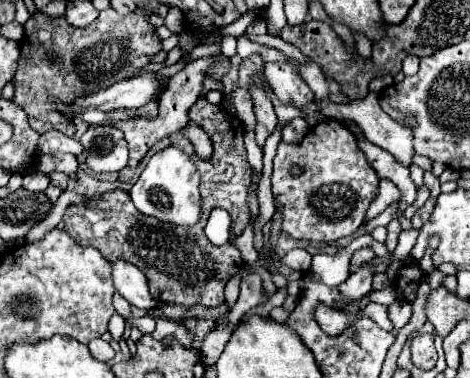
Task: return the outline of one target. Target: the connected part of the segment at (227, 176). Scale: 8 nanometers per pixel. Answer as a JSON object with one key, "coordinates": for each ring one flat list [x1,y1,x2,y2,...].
{"coordinates":[[199,99,191,111,189,119,199,123,213,141,213,157,211,161,203,161,197,155,193,157,199,173,201,173,201,199,203,199,203,211,205,215,213,209,225,209,231,215,231,235,237,237,243,233,249,221,249,207,247,207,247,189,251,183,251,165,247,161,243,135,245,127,241,119,229,115,221,105,211,105,207,99]]}

